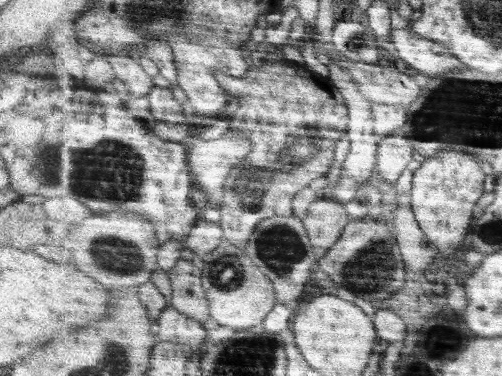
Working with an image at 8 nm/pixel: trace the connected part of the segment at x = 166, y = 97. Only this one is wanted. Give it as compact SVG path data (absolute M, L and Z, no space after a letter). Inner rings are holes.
M156 86L150 94L147 95L150 100L151 110L154 110L153 115L156 114L155 118L158 121L170 122L172 124L188 124L188 110L187 105L180 104L174 94L172 94L172 88ZM184 106L184 108L182 108Z

